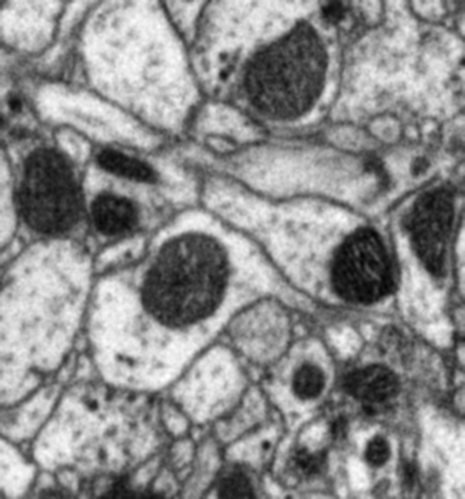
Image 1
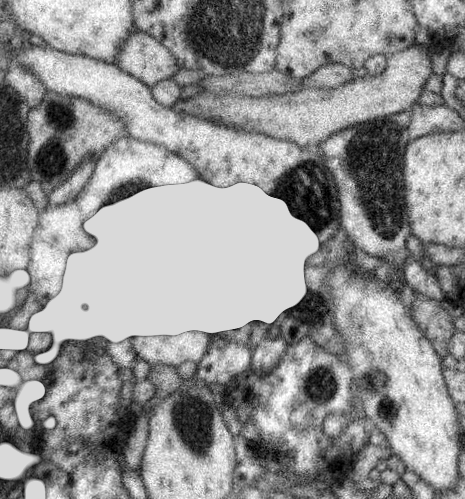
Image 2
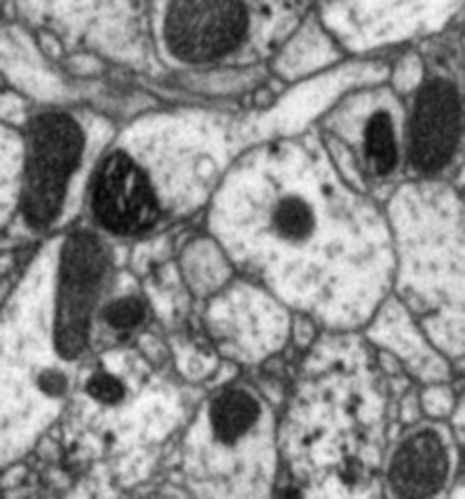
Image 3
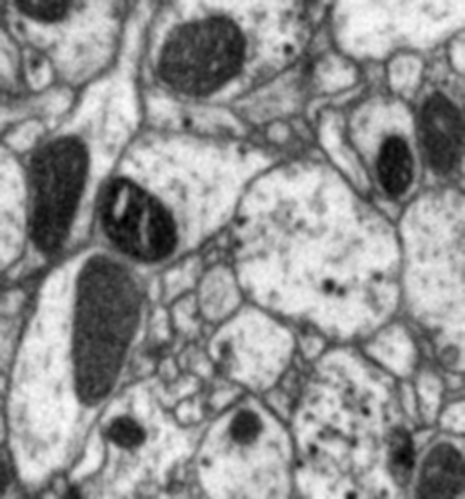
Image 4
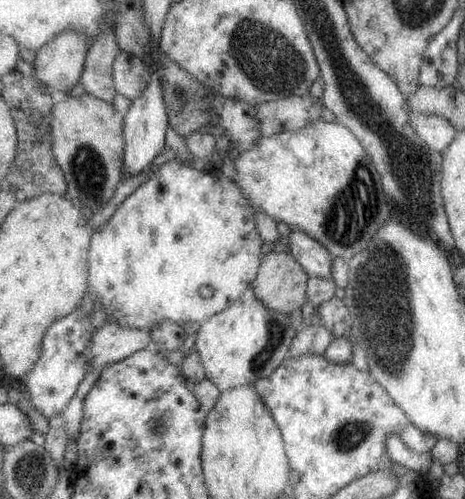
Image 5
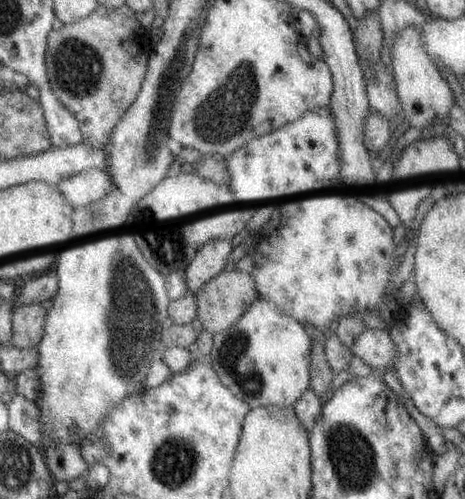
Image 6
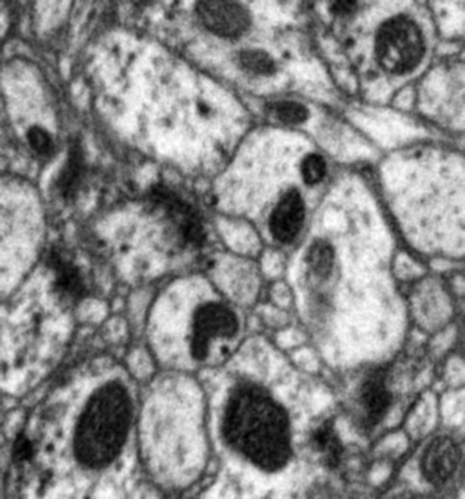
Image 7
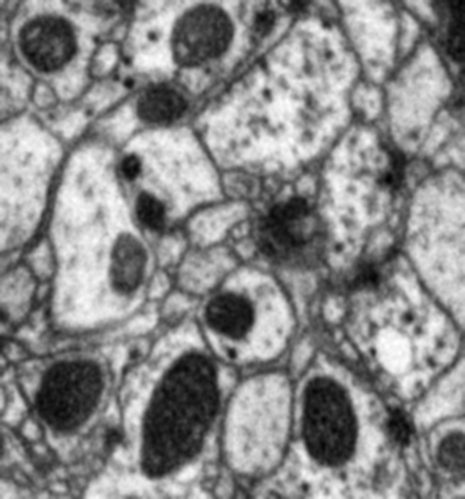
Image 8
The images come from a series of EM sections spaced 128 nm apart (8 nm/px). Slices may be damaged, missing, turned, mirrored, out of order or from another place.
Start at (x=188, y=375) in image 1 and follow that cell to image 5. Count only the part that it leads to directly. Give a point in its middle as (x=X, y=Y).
(x=241, y=345)

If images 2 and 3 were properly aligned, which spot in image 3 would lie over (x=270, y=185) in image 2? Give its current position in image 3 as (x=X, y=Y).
(x=150, y=185)

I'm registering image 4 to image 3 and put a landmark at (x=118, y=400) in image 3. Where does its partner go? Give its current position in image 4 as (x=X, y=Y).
(x=131, y=440)

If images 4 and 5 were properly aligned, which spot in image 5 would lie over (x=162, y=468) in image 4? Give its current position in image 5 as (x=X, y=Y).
(x=323, y=472)

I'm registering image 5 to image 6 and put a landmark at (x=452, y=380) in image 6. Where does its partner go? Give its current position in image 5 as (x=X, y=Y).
(x=52, y=357)

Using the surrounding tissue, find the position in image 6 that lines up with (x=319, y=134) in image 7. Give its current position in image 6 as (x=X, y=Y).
(x=149, y=181)

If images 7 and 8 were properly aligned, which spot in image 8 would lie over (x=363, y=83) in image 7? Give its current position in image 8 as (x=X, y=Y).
(x=82, y=73)

